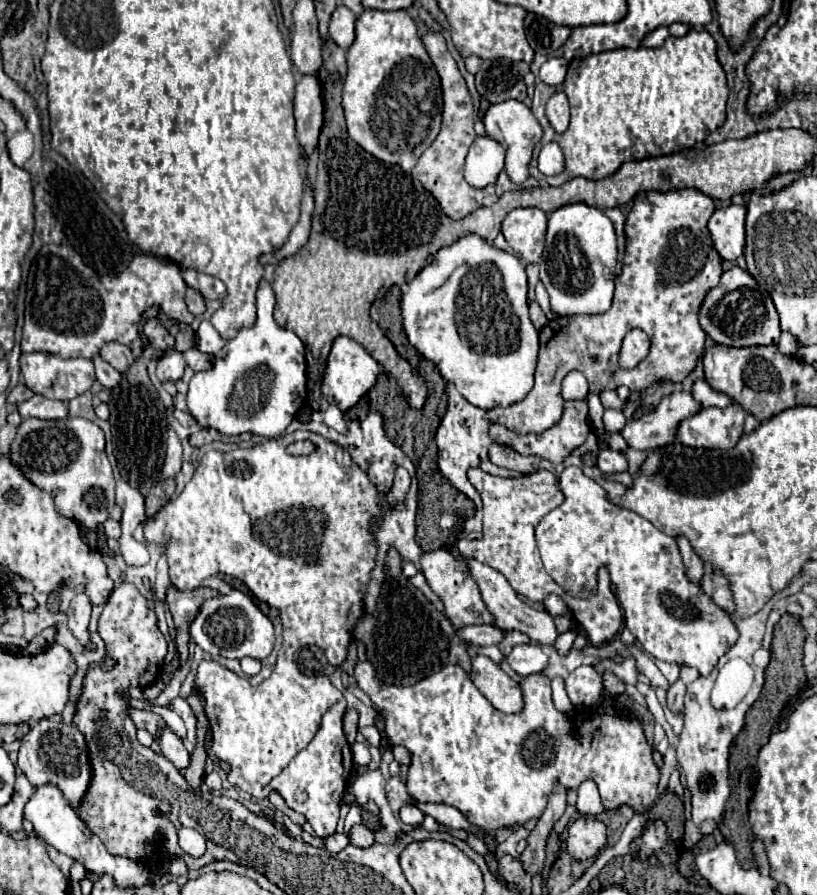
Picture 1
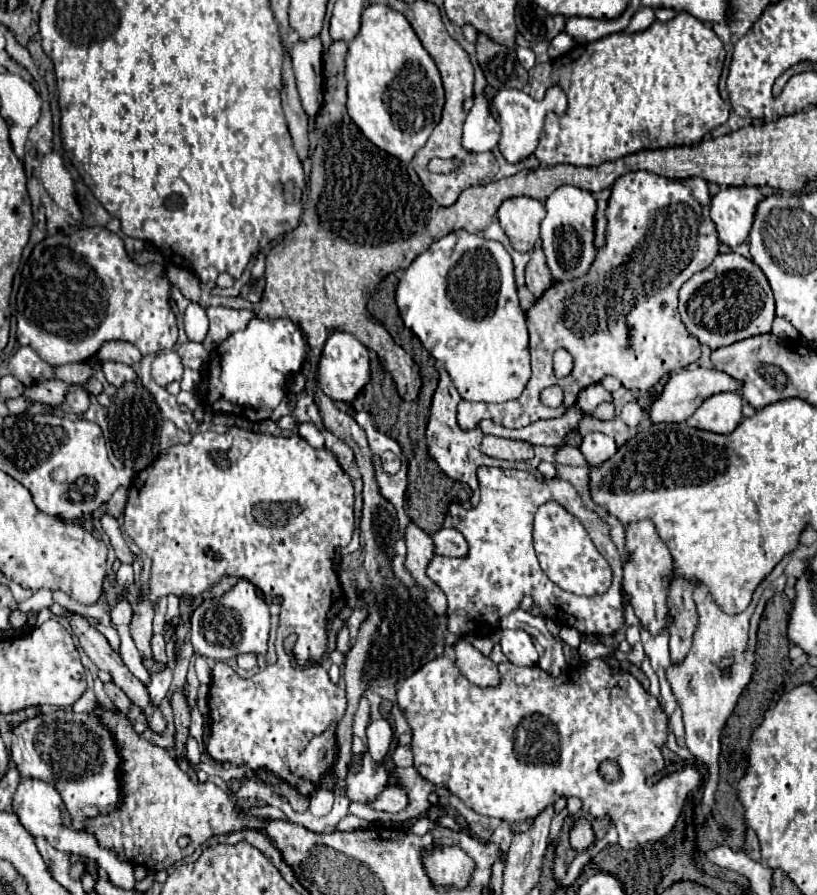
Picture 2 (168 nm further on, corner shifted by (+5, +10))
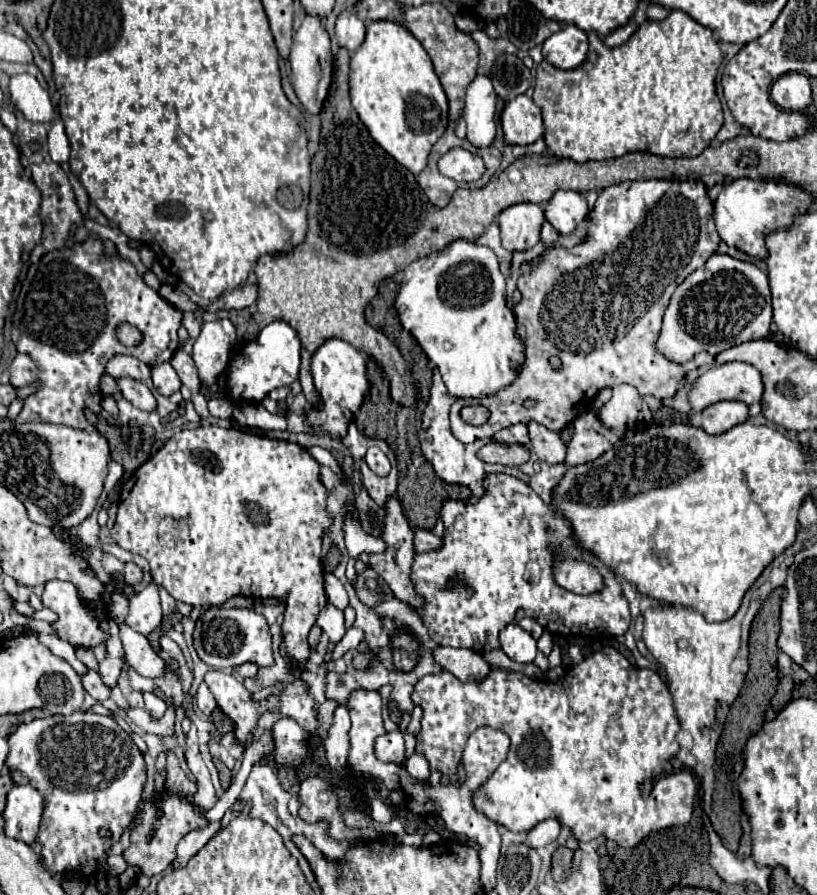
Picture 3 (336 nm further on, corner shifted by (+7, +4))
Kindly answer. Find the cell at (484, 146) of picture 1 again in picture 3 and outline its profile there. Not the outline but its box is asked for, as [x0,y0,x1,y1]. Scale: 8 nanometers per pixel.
[463,73,497,147]

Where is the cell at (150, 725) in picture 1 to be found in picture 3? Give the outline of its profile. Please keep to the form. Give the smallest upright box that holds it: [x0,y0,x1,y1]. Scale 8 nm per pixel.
[81,669,111,701]

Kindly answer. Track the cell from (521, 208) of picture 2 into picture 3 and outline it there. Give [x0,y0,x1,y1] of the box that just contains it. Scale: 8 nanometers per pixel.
[497,203,545,251]

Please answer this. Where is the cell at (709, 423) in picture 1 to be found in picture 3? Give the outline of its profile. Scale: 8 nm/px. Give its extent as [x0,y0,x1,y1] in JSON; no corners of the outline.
[701,401,749,435]

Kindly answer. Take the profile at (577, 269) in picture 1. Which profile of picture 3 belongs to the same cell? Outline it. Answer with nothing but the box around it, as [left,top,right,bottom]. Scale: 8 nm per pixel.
[545,191,589,233]

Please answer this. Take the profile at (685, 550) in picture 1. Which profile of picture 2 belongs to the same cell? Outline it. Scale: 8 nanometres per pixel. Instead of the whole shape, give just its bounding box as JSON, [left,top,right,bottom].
[669,575,699,665]

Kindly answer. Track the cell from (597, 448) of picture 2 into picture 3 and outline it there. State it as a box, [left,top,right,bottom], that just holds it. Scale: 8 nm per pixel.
[565,413,611,467]

